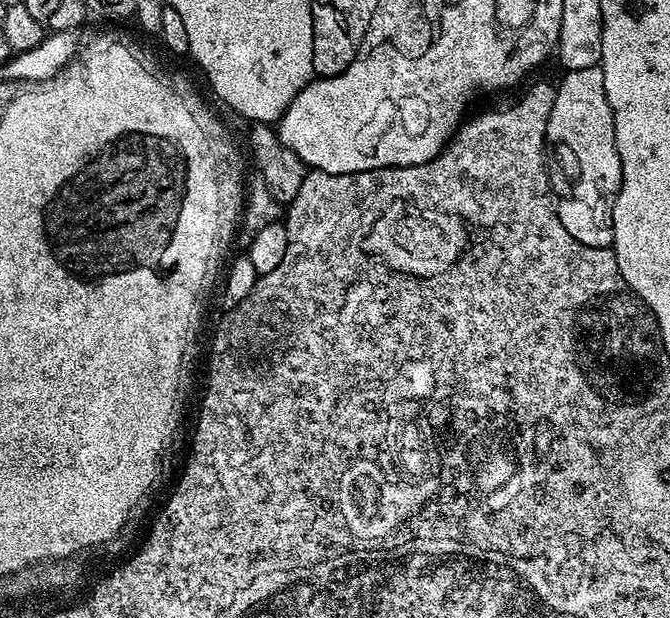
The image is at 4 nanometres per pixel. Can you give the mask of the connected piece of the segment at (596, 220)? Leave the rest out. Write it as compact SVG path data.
M599 66L586 70L565 71L564 77L556 84L554 110L550 110L548 123L548 140L561 140L568 147L570 155L576 159L576 189L572 192L572 200L559 201L554 214L566 226L570 238L578 238L582 246L595 248L611 248L614 238L612 211L616 196L620 193L622 182L622 162L618 158L618 146L614 138L614 114L610 110L610 102L606 98L606 82L602 78Z

